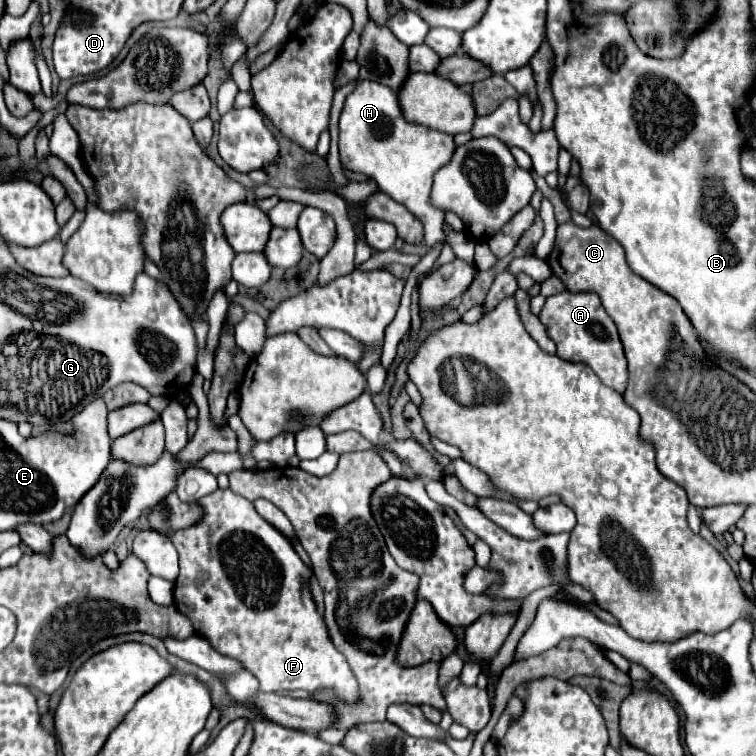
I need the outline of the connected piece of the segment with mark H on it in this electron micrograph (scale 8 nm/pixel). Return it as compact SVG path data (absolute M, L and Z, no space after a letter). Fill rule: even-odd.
M361 81L347 97L339 117L339 153L343 169L371 177L383 193L403 203L423 221L423 243L427 249L445 239L441 229L445 211L431 203L431 185L433 175L445 167L455 153L453 135L407 121L399 105L399 95L391 87L377 81Z

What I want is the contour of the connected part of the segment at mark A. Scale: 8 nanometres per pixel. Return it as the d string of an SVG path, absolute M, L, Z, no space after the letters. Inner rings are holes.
M559 293L547 297L539 321L545 325L547 335L557 345L557 357L571 363L585 363L593 373L617 393L623 393L627 385L627 361L623 355L623 345L617 335L617 327L605 313L597 293Z

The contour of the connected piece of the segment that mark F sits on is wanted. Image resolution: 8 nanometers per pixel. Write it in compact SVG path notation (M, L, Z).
M217 489L199 499L199 503L205 509L205 517L197 525L169 537L179 553L181 569L175 581L175 605L191 619L195 633L203 635L221 655L239 659L239 663L259 679L259 689L265 693L291 689L315 693L319 689L335 689L343 701L355 703L359 697L357 681L343 655L331 643L325 619L319 615L309 591L313 571L301 561L291 541L269 525L251 501L231 493L231 489Z

